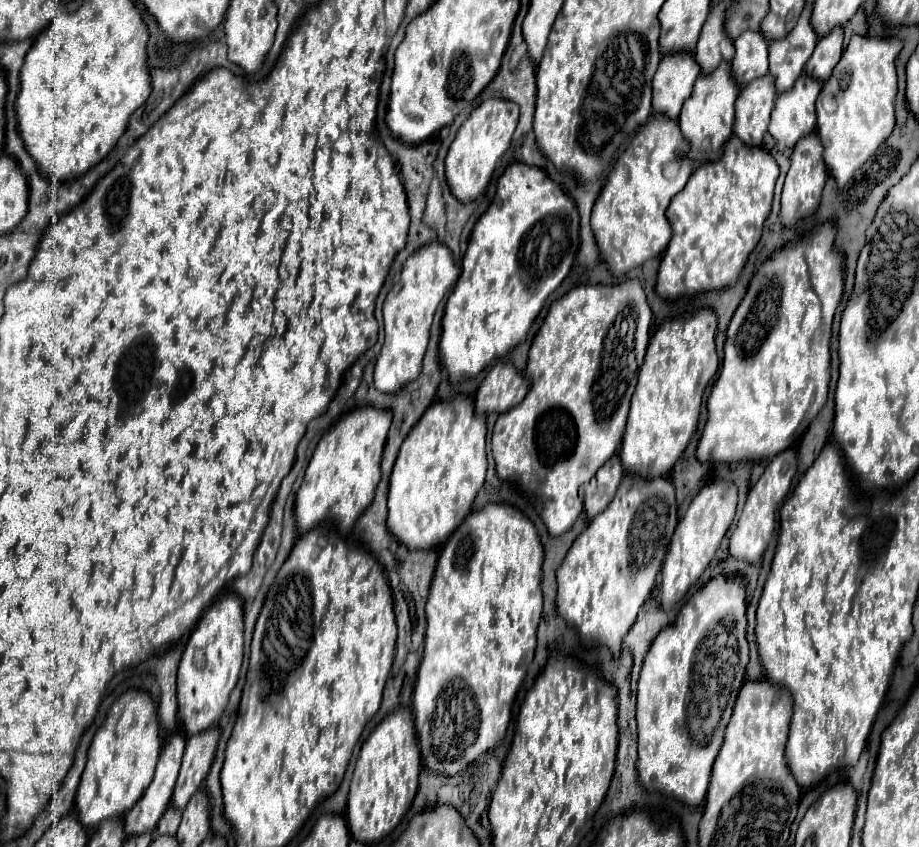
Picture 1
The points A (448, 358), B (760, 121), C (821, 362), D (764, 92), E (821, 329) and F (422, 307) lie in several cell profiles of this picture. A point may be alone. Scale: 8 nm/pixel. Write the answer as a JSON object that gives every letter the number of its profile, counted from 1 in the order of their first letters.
{"A":1,"B":2,"C":3,"D":2,"E":3,"F":4}

